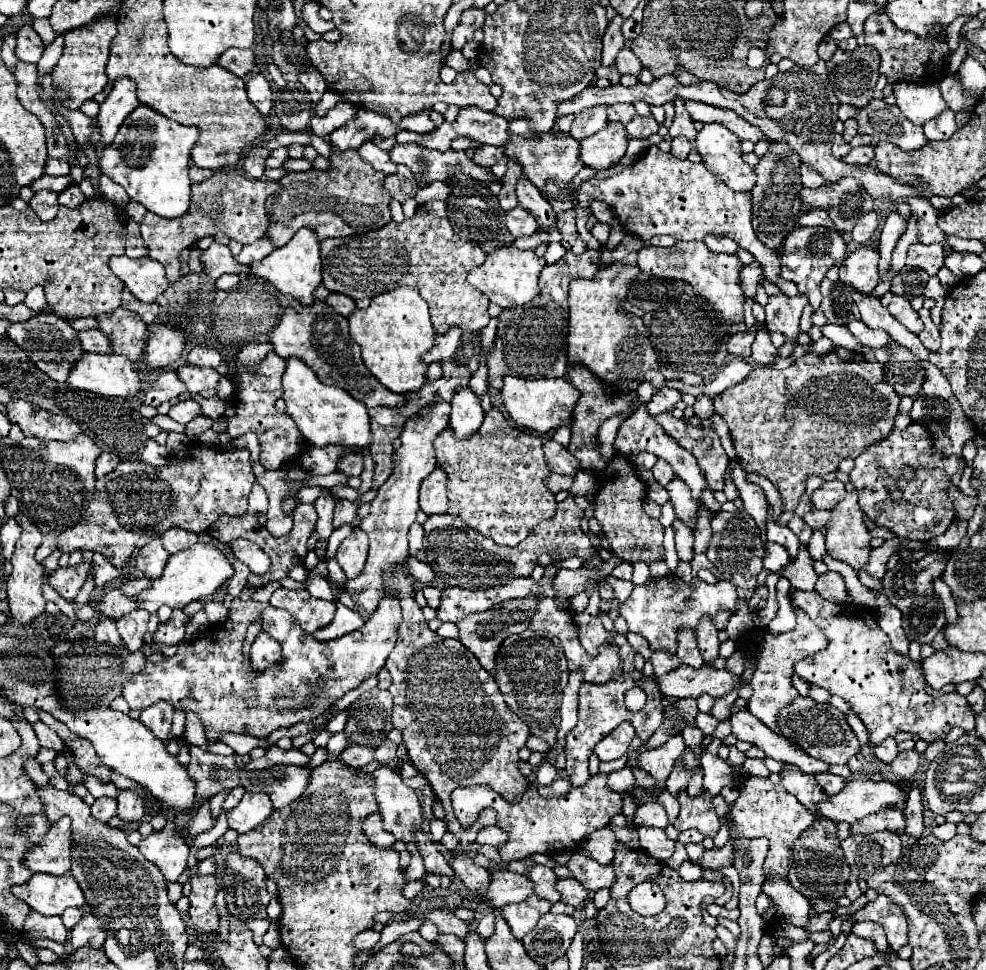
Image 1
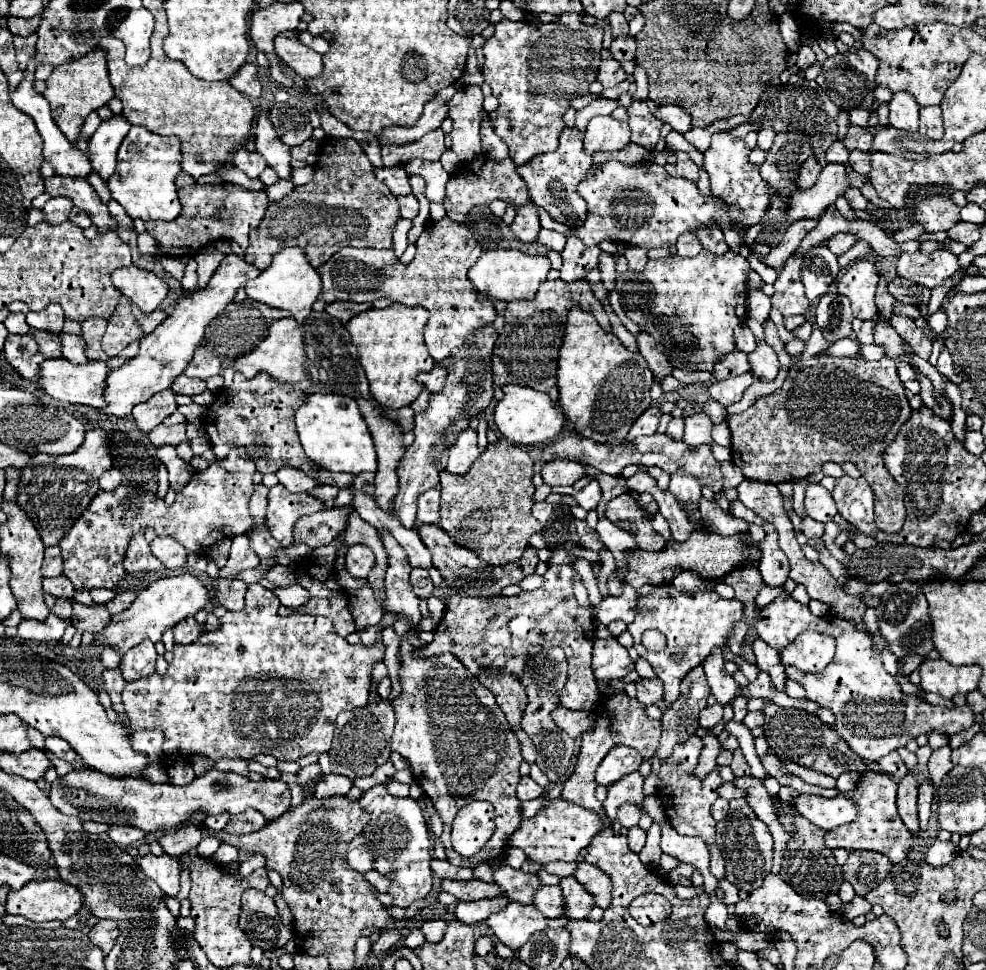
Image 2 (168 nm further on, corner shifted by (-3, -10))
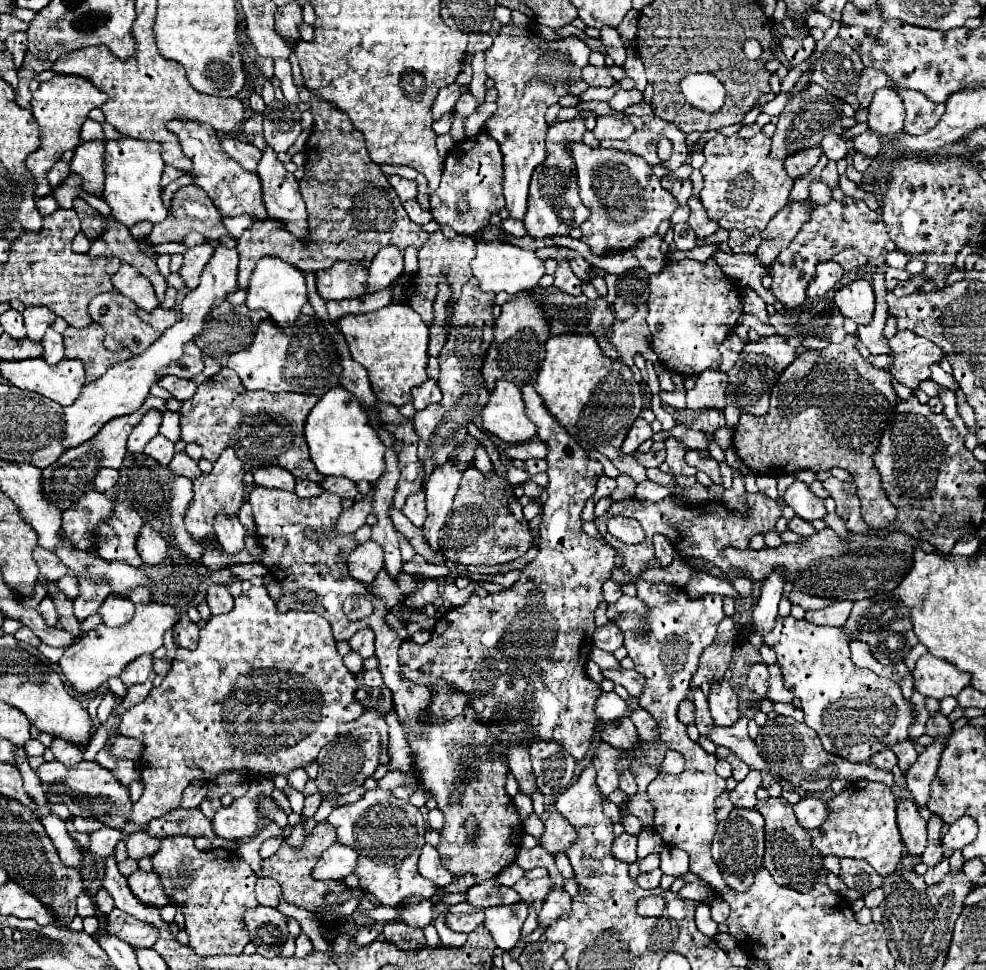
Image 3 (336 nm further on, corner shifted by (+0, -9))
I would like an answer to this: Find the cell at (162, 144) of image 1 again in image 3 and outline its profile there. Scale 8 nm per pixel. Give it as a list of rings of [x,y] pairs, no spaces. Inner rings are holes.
[[[128,136],[110,140],[104,144],[104,192],[102,198],[112,208],[112,218],[124,226],[134,226],[142,220],[160,222],[168,216],[168,210],[160,198],[160,176],[164,162],[160,158],[160,144],[146,140],[132,140]]]

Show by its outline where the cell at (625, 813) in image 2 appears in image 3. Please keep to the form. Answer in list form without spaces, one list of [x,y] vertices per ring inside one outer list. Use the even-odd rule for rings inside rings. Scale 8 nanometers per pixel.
[[[624,816],[622,818],[622,826],[624,826],[624,830],[628,834],[634,834],[634,836],[638,836],[644,830],[644,824],[640,820],[636,820],[634,816]]]

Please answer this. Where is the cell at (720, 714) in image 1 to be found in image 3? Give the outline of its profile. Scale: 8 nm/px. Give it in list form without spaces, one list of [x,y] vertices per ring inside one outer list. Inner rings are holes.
[[[682,700],[678,708],[678,718],[682,724],[692,724],[694,722],[694,704],[690,700]]]

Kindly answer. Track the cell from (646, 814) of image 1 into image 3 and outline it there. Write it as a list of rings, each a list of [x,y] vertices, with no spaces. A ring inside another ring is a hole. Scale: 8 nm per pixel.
[[[626,832],[620,834],[612,844],[612,856],[616,856],[616,860],[632,864],[636,860],[636,840],[636,836],[630,836]]]

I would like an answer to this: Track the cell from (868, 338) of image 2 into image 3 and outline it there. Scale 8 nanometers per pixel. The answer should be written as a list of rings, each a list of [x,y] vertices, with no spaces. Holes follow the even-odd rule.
[[[847,334],[844,338],[844,342],[840,344],[830,344],[828,348],[824,350],[806,350],[802,352],[780,376],[780,380],[776,382],[776,386],[772,388],[772,394],[770,394],[770,410],[766,416],[762,418],[756,418],[752,414],[744,414],[740,416],[740,424],[734,432],[734,448],[738,452],[738,456],[746,462],[746,466],[754,472],[754,474],[768,474],[768,476],[784,476],[784,474],[794,474],[798,470],[812,470],[812,472],[820,472],[820,470],[830,470],[832,466],[840,466],[844,470],[848,470],[858,486],[858,498],[860,498],[860,504],[862,504],[862,518],[866,520],[866,524],[874,530],[882,530],[882,528],[888,528],[894,520],[896,520],[896,508],[890,504],[890,500],[886,498],[884,490],[882,490],[882,482],[880,482],[880,474],[878,470],[874,468],[874,462],[872,462],[872,454],[874,450],[878,448],[878,442],[882,438],[882,432],[886,428],[886,422],[890,420],[890,414],[898,402],[898,396],[892,388],[892,374],[888,370],[878,370],[874,368],[866,358],[862,358],[856,350],[855,341],[859,339],[856,334]]]

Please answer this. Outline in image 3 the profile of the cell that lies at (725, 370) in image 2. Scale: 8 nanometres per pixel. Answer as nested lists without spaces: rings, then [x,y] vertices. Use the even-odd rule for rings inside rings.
[[[706,370],[698,376],[698,382],[692,390],[686,392],[686,408],[688,410],[704,410],[704,408],[726,408],[726,392],[728,376],[720,370]]]

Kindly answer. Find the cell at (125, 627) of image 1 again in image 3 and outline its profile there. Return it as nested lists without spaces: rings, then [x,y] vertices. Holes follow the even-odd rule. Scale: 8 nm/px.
[[[140,656],[124,668],[124,672],[120,674],[120,680],[128,688],[132,684],[142,684],[150,672],[152,672],[152,656]]]

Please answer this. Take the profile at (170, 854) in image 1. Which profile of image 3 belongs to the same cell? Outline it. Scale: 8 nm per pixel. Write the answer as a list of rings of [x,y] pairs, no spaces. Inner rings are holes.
[[[136,870],[134,874],[128,876],[128,886],[130,886],[132,894],[138,896],[138,900],[142,904],[148,904],[154,908],[162,908],[168,904],[168,898],[164,896],[160,878],[154,872]]]

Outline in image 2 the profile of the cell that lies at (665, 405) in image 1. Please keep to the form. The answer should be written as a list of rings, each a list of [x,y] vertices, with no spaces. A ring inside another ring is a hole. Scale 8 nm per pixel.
[[[651,405],[651,407],[635,421],[635,425],[629,429],[629,435],[651,435],[651,433],[655,433],[661,415],[663,415],[663,413],[661,413],[659,405]]]

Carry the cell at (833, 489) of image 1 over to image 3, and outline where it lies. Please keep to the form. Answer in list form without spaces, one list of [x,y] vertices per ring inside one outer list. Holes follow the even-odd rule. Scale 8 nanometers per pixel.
[[[796,480],[786,492],[784,492],[784,500],[786,504],[796,512],[796,516],[812,522],[812,520],[818,520],[818,518],[824,518],[826,514],[826,508],[824,508],[824,502],[814,496],[806,484],[802,484],[800,480]]]

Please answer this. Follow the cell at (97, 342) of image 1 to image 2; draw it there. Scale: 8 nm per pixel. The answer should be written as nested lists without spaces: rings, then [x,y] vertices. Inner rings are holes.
[[[61,333],[61,343],[63,343],[63,357],[65,359],[69,359],[73,363],[89,363],[89,357],[85,353],[87,343],[83,343],[83,337]]]

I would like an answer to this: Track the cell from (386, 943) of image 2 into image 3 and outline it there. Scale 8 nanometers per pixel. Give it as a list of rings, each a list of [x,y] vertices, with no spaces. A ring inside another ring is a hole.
[[[402,920],[388,922],[382,930],[382,936],[386,942],[396,944],[396,948],[400,948],[400,950],[416,950],[416,948],[426,946],[426,938],[424,938],[422,928],[412,928]]]

